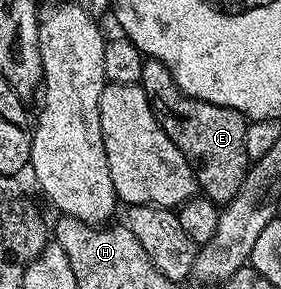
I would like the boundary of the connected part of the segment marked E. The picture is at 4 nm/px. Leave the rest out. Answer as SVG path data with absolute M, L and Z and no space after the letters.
M150 58L143 61L139 84L151 101L157 122L191 164L202 195L216 206L229 203L237 190L241 190L241 182L245 182L249 167L245 150L245 130L249 123L247 117L232 108L185 95L177 82L173 82L173 74L169 69Z

